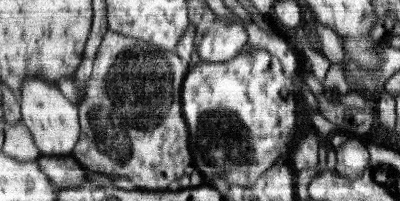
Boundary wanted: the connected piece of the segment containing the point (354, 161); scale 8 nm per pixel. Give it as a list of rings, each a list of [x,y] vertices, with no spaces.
[[[349,135],[341,146],[335,148],[335,153],[335,170],[345,179],[355,180],[368,168],[370,154],[364,139]]]

